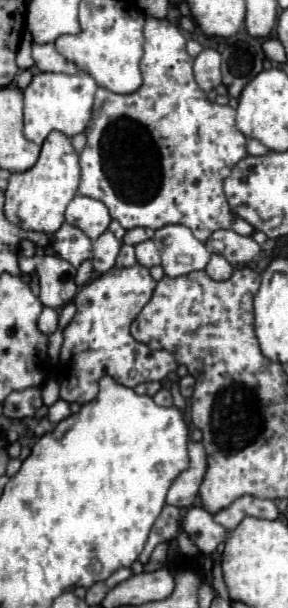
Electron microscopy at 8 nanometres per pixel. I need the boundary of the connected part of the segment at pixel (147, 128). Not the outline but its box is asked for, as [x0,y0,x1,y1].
[78,17,254,243]

